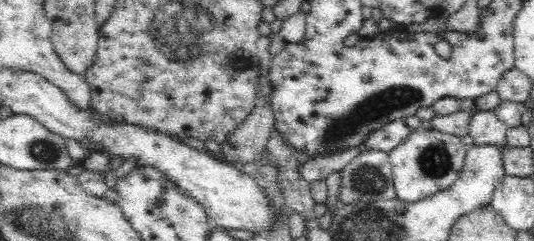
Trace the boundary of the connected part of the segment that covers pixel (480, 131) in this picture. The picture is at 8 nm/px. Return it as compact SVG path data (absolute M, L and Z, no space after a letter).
M478 111L469 116L468 135L478 145L502 145L508 126L503 124L493 111Z

